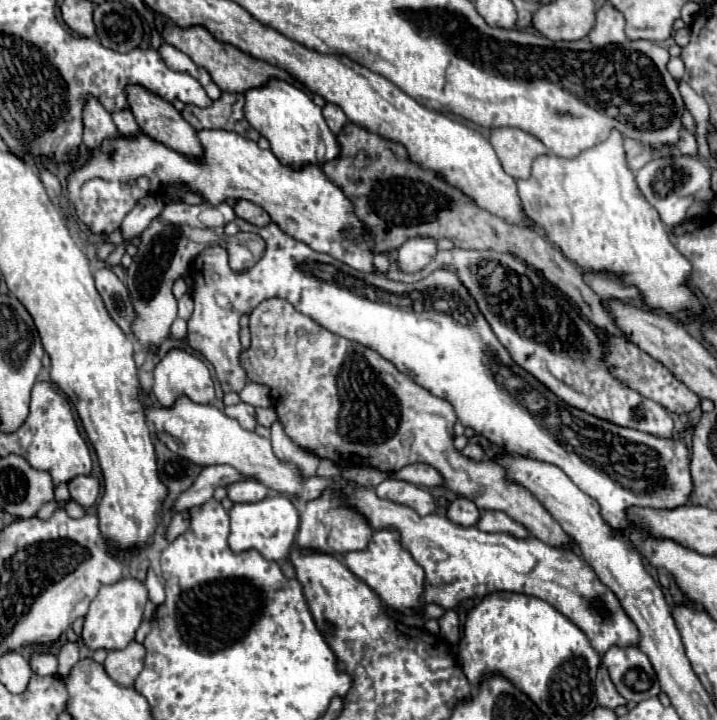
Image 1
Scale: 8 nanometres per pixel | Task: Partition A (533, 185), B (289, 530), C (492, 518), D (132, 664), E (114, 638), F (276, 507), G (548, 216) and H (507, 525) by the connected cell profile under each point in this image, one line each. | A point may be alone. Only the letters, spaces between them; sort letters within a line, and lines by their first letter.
A G
B F
C H
D
E

